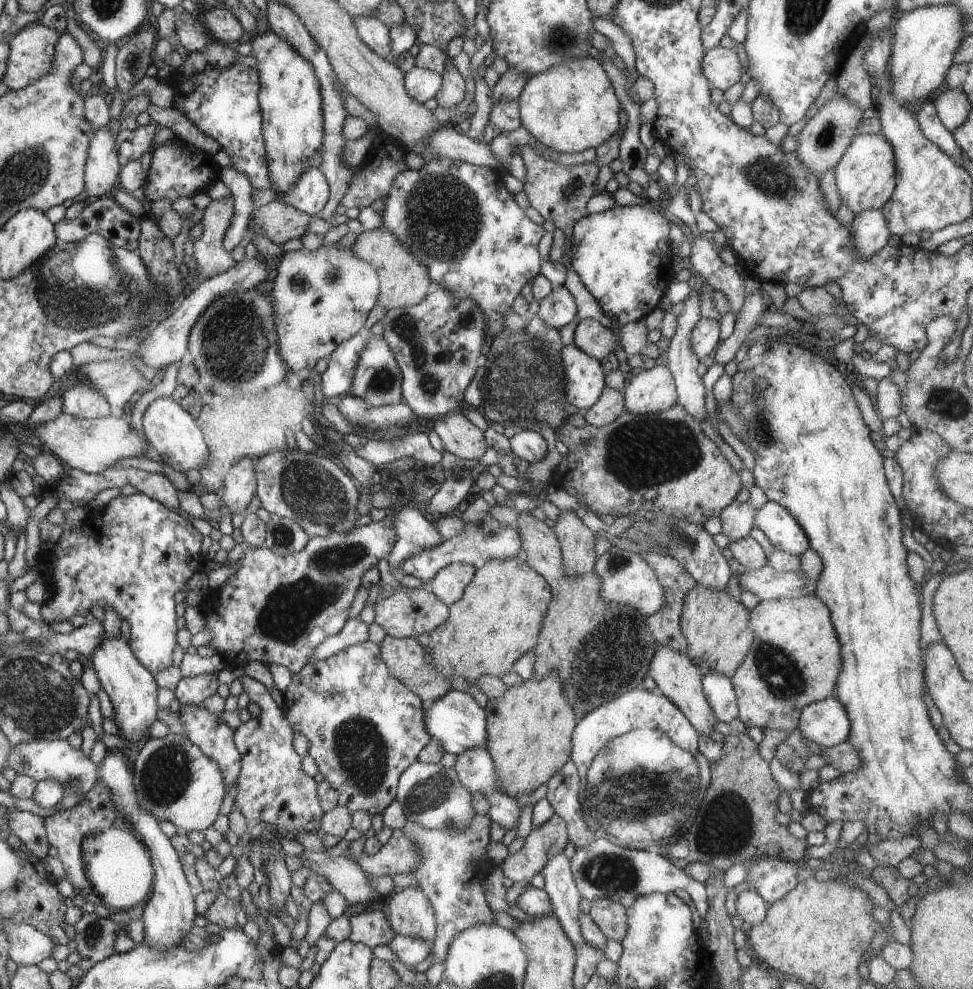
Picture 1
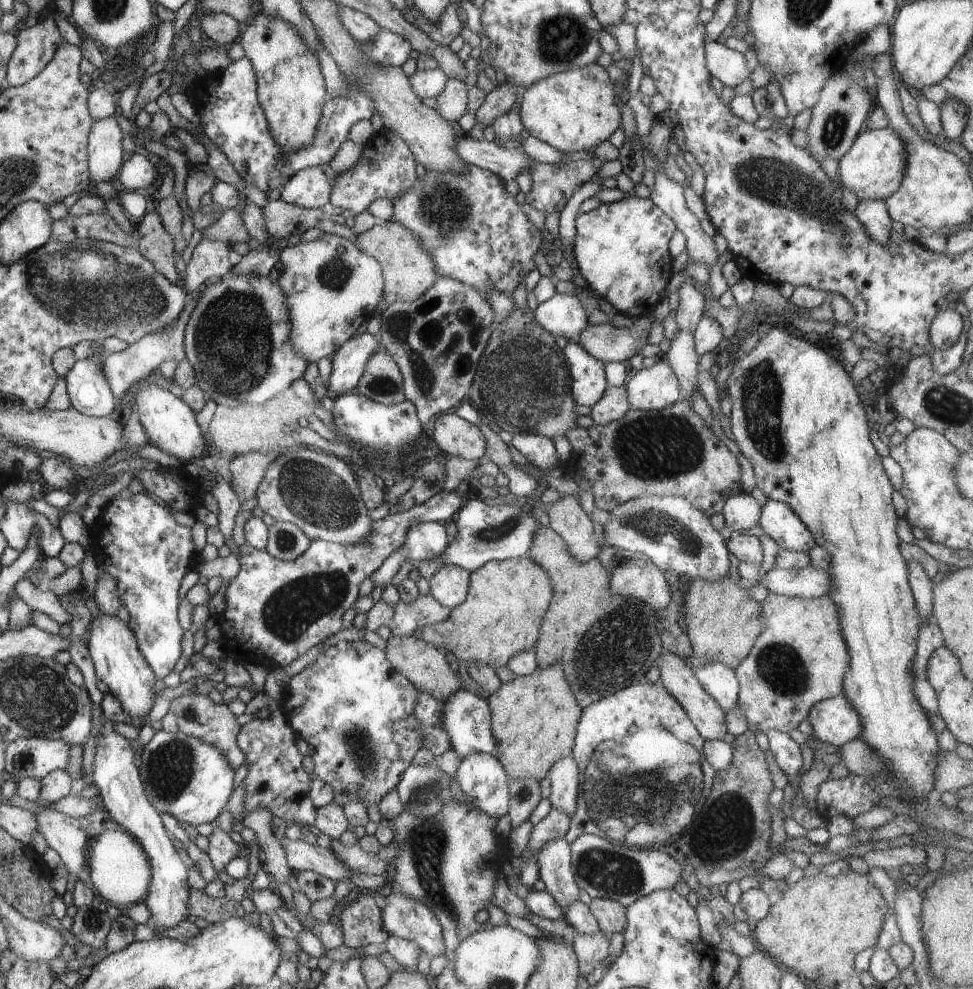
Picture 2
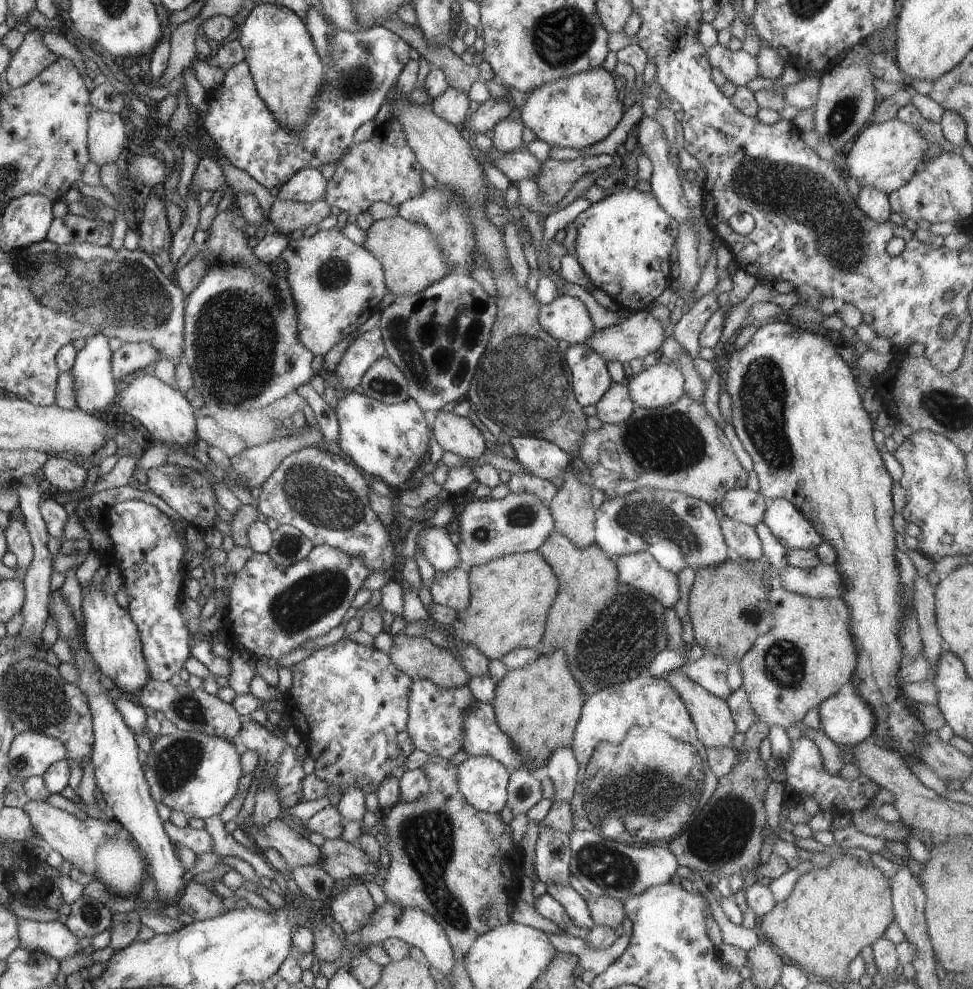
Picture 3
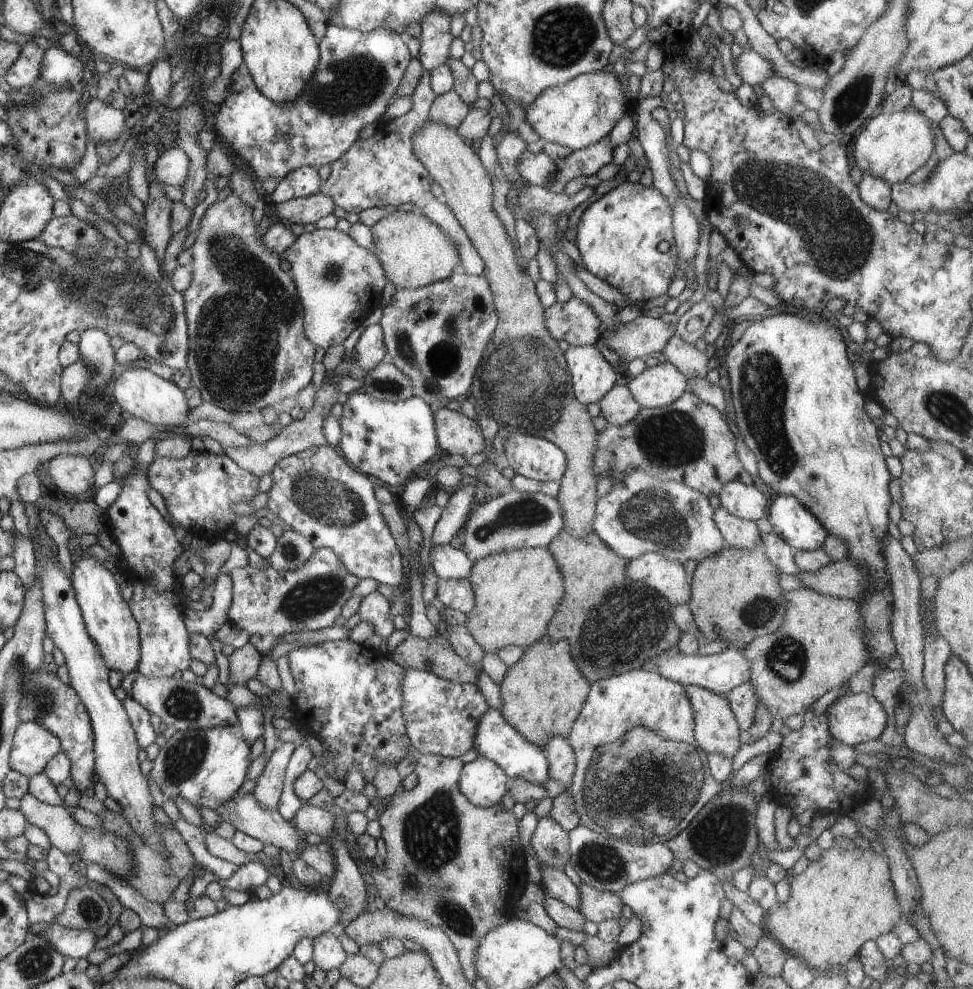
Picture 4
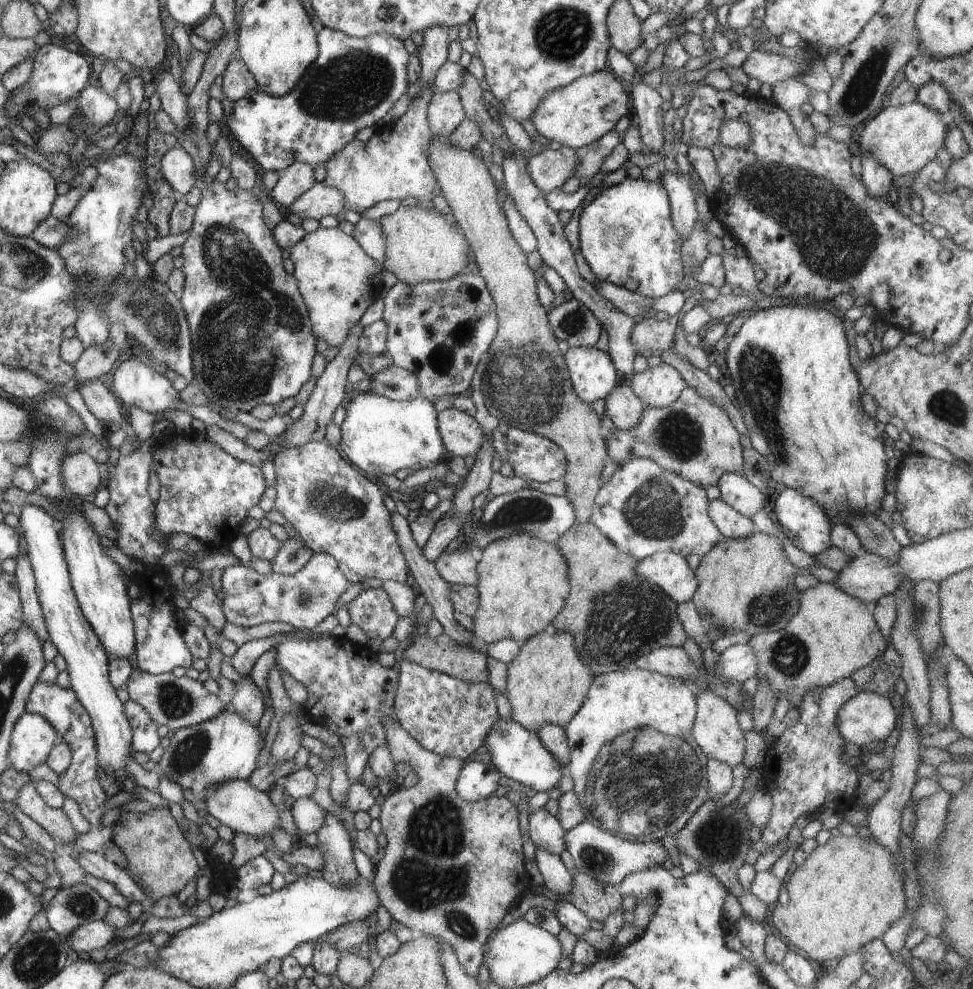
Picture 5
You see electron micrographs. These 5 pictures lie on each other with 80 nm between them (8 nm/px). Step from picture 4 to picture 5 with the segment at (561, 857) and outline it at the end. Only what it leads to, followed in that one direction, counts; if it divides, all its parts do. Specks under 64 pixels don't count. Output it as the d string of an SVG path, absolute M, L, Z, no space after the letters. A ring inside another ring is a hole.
M544 808L532 811L528 832L538 849L559 857L565 849L565 830L560 821Z

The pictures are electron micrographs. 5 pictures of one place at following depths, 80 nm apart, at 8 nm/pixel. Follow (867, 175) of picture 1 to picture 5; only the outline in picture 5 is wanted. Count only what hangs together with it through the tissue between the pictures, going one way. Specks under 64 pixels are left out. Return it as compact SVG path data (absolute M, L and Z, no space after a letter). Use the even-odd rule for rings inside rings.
M918 101L899 107L884 108L862 128L858 140L861 152L872 155L894 176L917 173L945 146L948 122L938 111Z

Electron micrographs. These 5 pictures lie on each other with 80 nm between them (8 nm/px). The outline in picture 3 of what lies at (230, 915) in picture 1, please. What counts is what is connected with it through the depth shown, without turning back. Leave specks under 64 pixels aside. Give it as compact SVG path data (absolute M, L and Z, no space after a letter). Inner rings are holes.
M190 880L175 908L190 915L196 921L202 921L226 914L228 908L222 901L223 898L212 894L206 885Z

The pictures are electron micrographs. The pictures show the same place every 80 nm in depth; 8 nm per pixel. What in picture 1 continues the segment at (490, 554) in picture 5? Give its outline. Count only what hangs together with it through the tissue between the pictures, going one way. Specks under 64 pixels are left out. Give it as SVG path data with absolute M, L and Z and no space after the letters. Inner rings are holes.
M517 557L490 560L475 570L462 598L449 606L450 614L446 622L440 624L436 630L418 636L417 640L432 656L436 672L440 672L450 681L458 674L470 686L477 686L478 678L484 674L500 678L511 672L514 662L536 647L551 600L552 592L546 580L534 568L528 566L526 561L522 562Z

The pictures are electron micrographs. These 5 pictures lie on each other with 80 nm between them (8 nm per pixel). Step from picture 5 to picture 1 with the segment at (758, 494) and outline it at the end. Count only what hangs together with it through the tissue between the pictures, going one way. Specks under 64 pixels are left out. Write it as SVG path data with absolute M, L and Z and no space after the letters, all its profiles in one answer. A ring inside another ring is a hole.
M732 500L719 515L722 533L728 536L730 542L747 538L755 527L756 514L757 510L754 509L749 500L746 502Z

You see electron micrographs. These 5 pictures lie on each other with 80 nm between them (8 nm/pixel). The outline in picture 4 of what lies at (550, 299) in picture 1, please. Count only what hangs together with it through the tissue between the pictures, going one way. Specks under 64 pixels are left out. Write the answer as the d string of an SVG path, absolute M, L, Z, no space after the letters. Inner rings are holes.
M574 295L567 302L556 301L545 308L544 322L548 332L557 341L566 340L570 346L594 345L601 335L601 320L592 307L580 297Z

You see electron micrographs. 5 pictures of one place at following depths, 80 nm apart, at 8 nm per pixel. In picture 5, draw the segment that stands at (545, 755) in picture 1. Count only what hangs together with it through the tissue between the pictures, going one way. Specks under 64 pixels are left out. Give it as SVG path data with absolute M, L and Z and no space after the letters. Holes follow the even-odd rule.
M550 624L521 645L516 658L507 664L505 695L512 707L514 722L536 734L544 723L555 724L565 730L580 710L595 677L582 662L574 644L570 633L557 631Z

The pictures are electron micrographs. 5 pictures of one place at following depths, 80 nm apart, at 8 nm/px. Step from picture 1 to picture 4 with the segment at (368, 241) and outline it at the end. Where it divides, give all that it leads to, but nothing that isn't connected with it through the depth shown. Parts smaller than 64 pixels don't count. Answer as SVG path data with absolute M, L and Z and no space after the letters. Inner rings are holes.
M417 209L389 213L370 228L375 241L376 258L381 262L387 282L392 282L397 289L419 289L444 280L461 262L455 243Z

